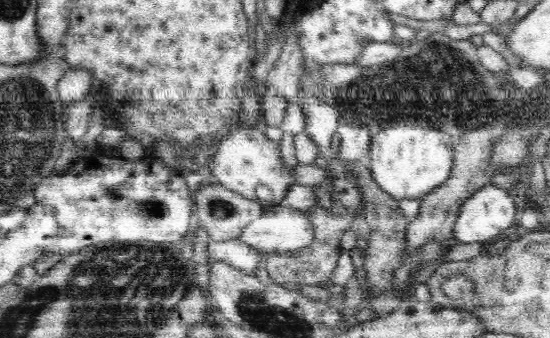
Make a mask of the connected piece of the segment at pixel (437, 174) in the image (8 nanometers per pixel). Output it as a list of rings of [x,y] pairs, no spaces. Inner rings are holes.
[[[425,119],[386,123],[371,140],[372,177],[383,191],[397,200],[421,198],[451,176],[455,144],[453,137],[435,129]]]

